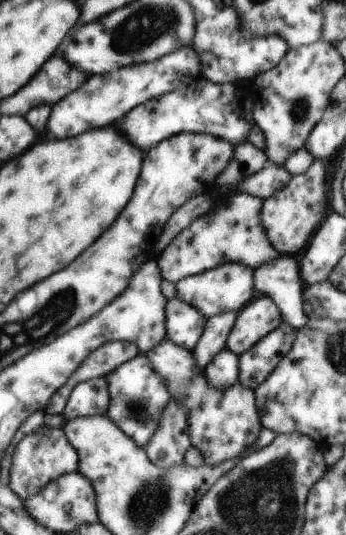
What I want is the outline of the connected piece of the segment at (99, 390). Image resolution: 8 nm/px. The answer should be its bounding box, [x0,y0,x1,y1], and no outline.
[62,377,110,420]

